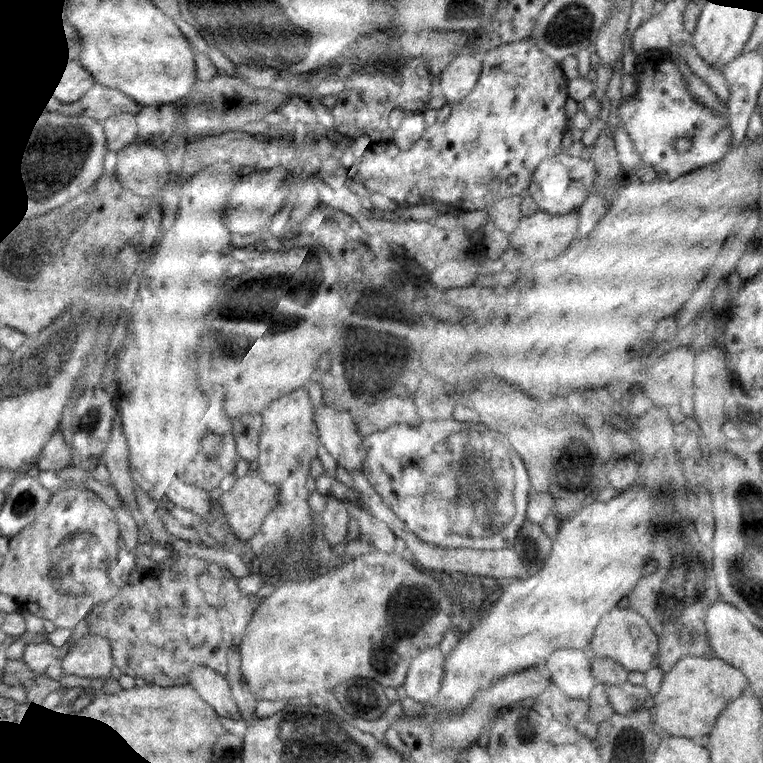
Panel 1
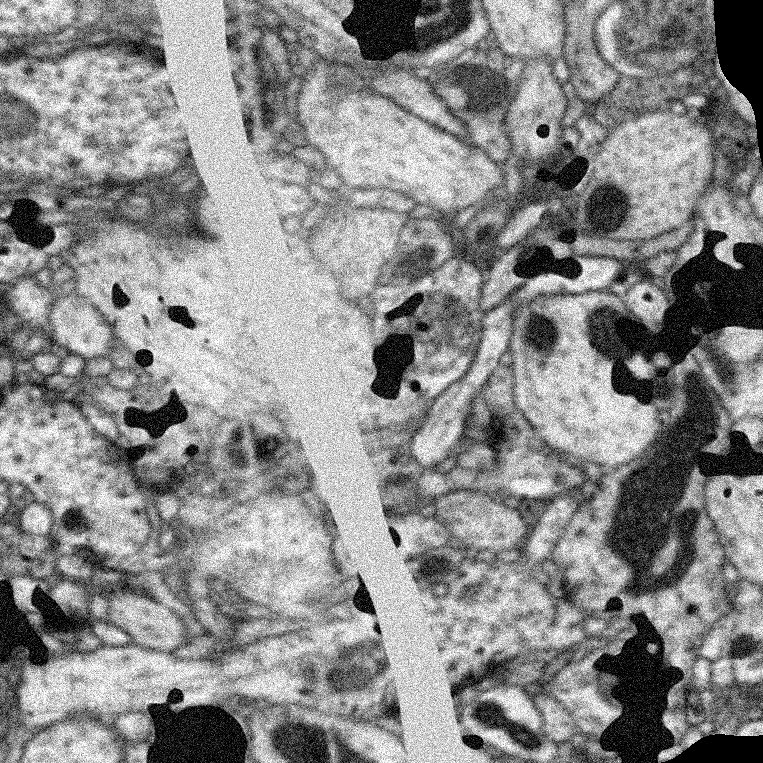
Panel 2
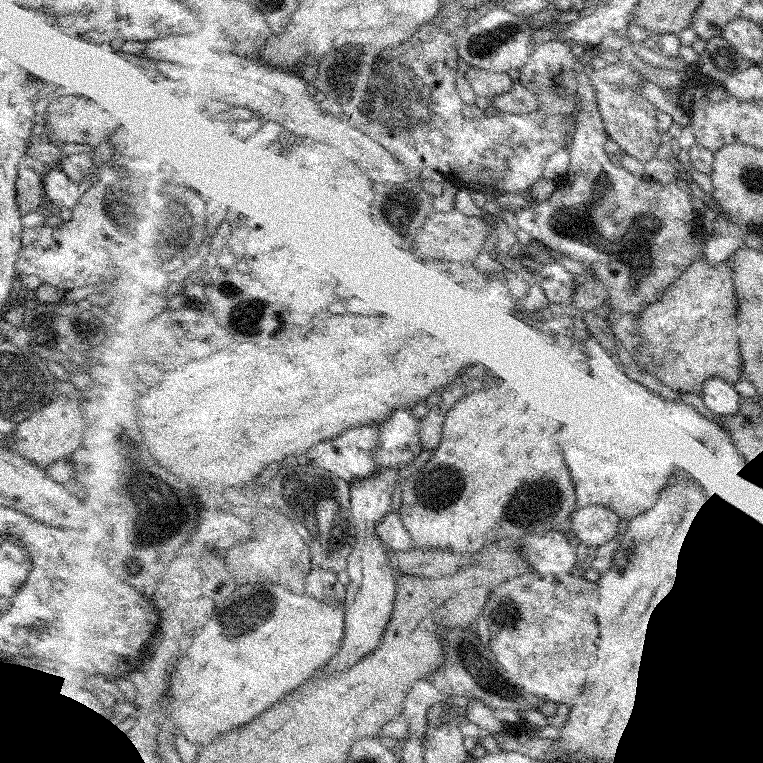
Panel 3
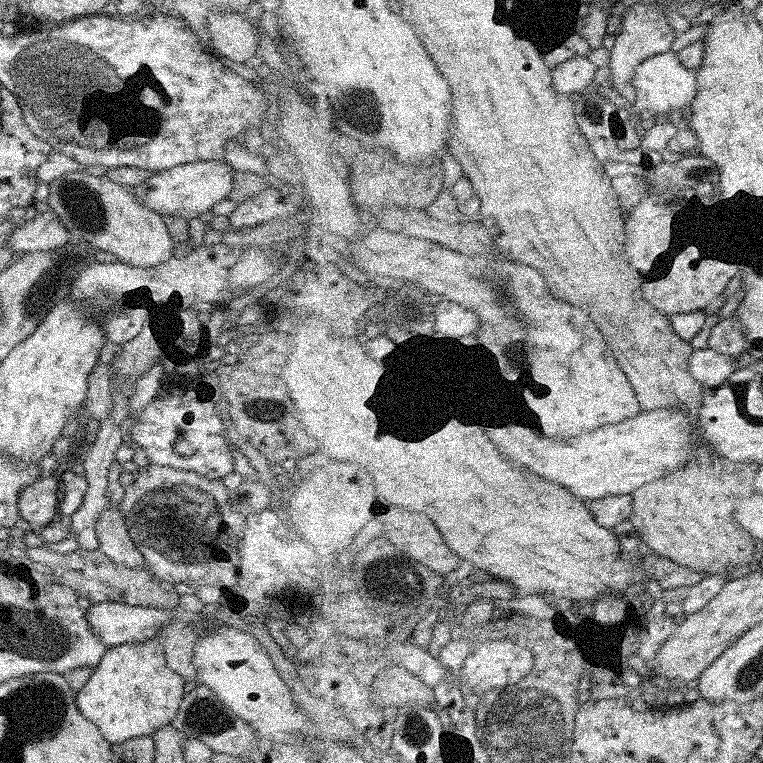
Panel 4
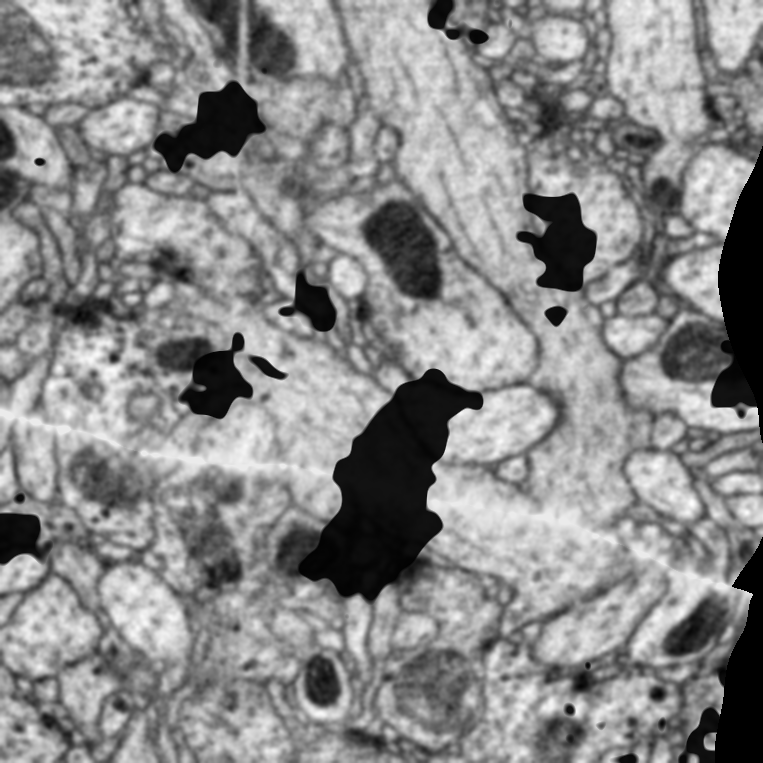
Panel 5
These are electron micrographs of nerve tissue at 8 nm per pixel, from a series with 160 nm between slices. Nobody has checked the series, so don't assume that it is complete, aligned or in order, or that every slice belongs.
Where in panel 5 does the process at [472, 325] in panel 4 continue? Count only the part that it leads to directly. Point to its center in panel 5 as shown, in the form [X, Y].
[346, 274]

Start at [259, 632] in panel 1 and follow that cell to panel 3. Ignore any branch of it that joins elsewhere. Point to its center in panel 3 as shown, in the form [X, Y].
[494, 476]

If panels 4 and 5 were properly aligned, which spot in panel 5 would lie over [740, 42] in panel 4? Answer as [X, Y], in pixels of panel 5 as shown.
[662, 13]

